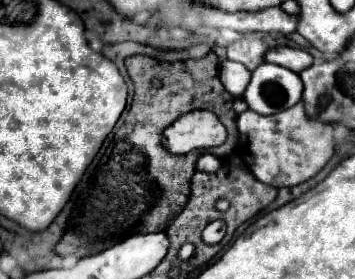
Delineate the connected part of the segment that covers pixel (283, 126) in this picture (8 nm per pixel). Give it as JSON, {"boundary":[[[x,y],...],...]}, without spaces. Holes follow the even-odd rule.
{"boundary":[[[296,103],[286,111],[286,117],[262,117],[256,111],[244,111],[238,117],[240,141],[236,155],[244,159],[254,177],[272,187],[294,187],[312,179],[334,155],[334,125],[308,119],[304,113],[304,103]],[[326,147],[326,159],[324,159]]]}

